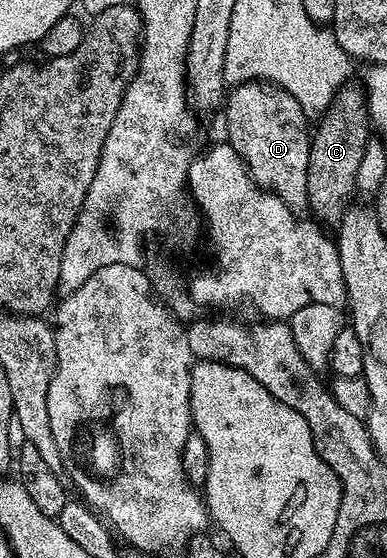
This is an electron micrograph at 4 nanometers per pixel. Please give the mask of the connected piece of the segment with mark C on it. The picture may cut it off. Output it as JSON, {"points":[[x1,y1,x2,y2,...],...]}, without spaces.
{"points":[[346,84,338,90,320,115,321,123,315,126,309,139,307,206,313,209,312,217,326,227,336,227,344,216,349,196,353,196,357,189,356,172,359,170,359,162,363,160,364,148,371,139,366,91,353,85]]}

